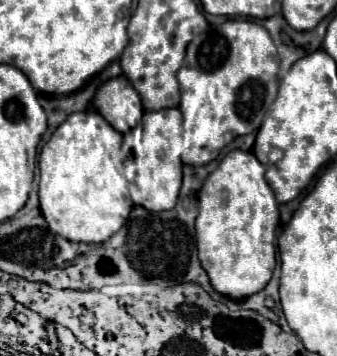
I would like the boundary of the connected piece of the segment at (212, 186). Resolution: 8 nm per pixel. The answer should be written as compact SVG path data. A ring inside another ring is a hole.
M232 150L222 158L218 168L206 178L206 182L198 192L198 206L200 206L200 214L196 218L198 258L210 276L212 288L232 300L242 300L254 292L260 292L272 278L272 270L276 266L274 238L280 216L278 216L278 202L264 174L266 168L258 162L258 158L252 152Z

